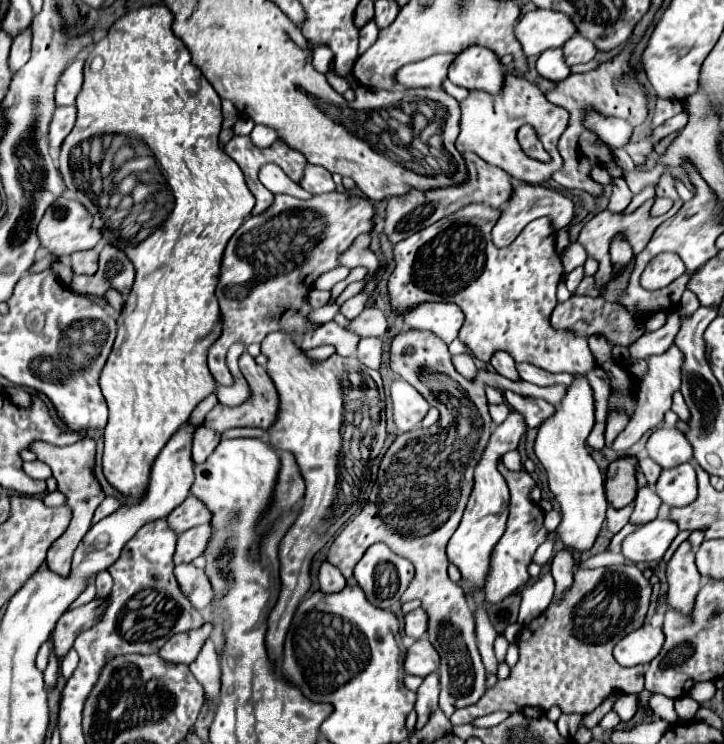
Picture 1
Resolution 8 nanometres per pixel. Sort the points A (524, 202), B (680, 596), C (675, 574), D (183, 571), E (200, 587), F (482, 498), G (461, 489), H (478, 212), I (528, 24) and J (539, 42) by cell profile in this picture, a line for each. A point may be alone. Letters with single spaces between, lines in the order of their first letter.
A
B C
D E
F
G
H
I J

